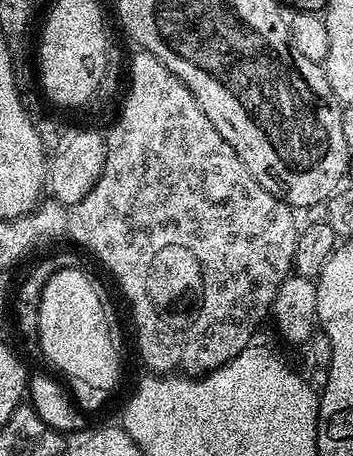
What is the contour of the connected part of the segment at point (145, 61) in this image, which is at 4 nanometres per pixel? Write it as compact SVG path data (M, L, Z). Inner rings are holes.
M138 51L133 65L129 68L129 93L125 96L125 105L113 124L113 129L105 136L107 160L103 162L103 174L99 174L99 182L91 186L91 192L83 202L76 205L75 212L81 219L81 228L85 231L85 240L89 248L105 263L105 268L117 279L123 295L129 299L129 308L133 311L133 324L137 327L137 348L141 351L141 360L148 371L153 374L184 374L190 378L204 376L206 372L214 372L227 362L231 362L244 348L254 343L253 335L257 327L270 315L273 299L281 283L294 271L293 259L299 233L299 223L294 209L275 198L243 166L239 154L231 150L231 146L211 126L207 114L195 102L195 94L187 90L187 86L159 58L150 52Z

